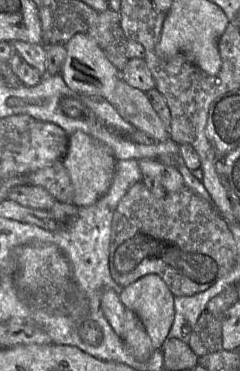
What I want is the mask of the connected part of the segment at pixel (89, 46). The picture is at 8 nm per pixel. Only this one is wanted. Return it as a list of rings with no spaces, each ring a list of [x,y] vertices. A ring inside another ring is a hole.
[[[78,33],[65,46],[67,56],[61,75],[66,84],[80,96],[109,99],[120,79],[120,71],[107,59],[97,42],[85,33]]]

